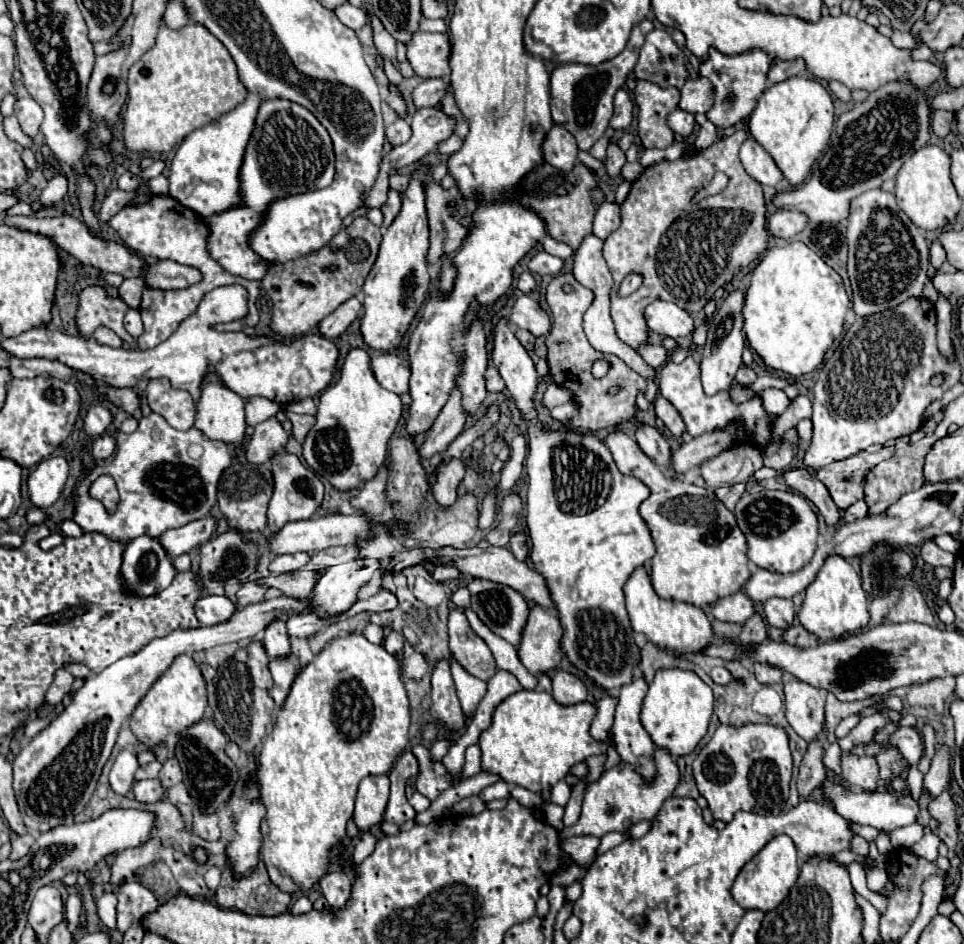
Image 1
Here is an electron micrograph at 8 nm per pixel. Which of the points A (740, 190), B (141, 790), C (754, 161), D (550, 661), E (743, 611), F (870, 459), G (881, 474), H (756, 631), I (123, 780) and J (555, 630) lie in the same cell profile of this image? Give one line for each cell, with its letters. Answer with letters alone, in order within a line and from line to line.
A
B
C
D J
E
F
G
H
I

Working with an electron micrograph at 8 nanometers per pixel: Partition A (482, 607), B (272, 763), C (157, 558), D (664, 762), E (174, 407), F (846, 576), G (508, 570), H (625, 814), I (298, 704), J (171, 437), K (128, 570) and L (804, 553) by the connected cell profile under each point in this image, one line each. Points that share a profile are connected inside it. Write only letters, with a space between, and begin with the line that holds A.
A
B I
C K
D H
E
F
G
J
L

